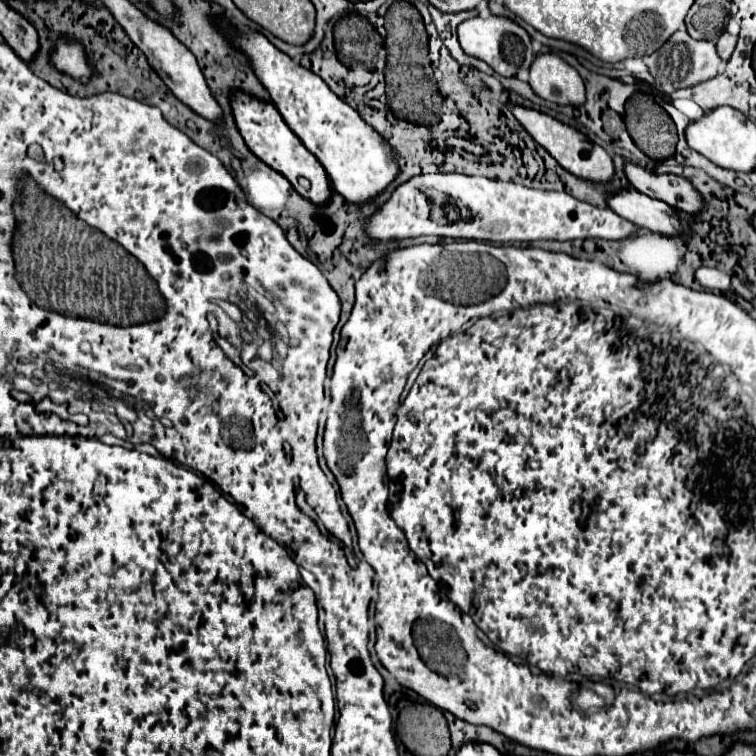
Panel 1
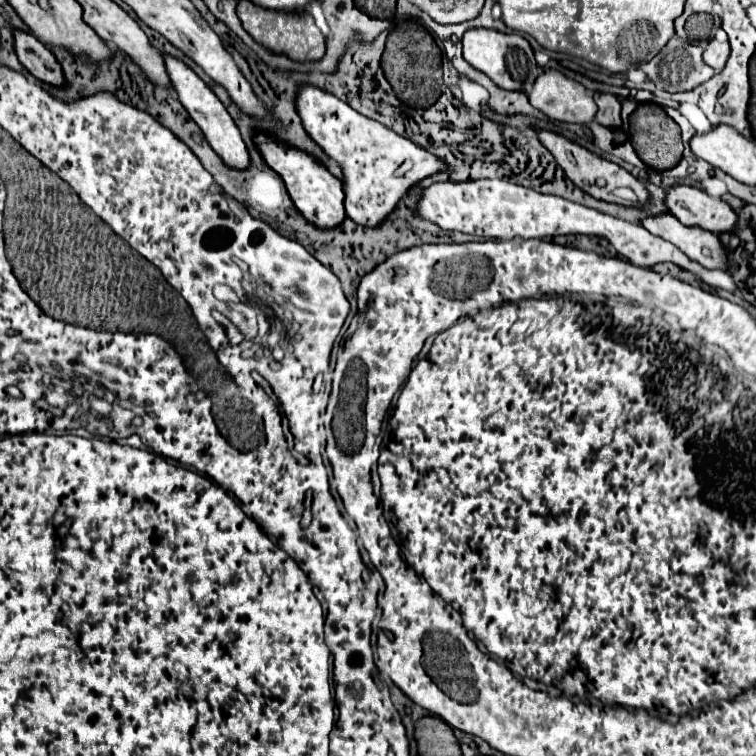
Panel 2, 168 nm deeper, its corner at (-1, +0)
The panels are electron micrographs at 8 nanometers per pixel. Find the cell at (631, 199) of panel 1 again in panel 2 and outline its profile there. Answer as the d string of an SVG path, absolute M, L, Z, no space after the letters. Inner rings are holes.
M671 213L647 217L641 221L641 225L665 241L673 243L677 249L681 249L691 261L697 261L705 269L729 269L729 257L725 247L721 245L721 239L715 233L687 227Z

